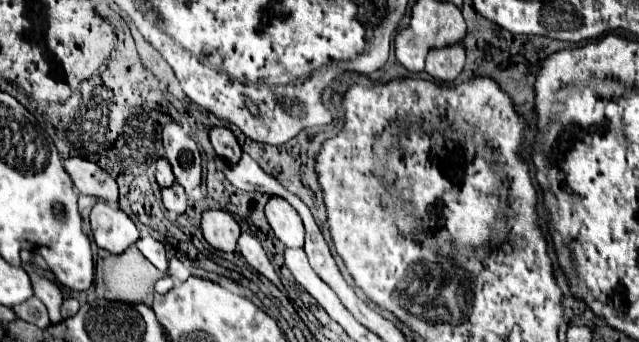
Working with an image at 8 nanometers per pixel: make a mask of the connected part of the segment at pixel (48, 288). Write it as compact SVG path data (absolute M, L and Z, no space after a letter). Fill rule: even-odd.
M22 263L21 266L27 274L30 274L32 284L34 284L34 292L36 292L36 298L40 298L40 300L44 302L44 306L48 308L50 320L52 320L52 322L60 322L60 320L58 320L58 314L60 314L60 306L62 306L62 302L64 302L62 290L60 290L56 284L48 282L46 278L38 276L30 266L30 263Z

